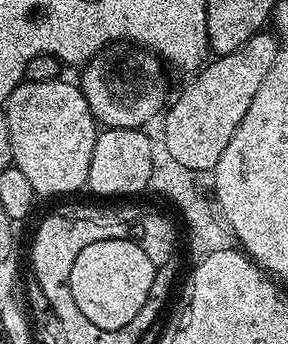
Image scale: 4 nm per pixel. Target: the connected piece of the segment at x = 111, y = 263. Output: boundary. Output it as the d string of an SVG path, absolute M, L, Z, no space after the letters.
M96 244L96 248L88 248L88 252L76 260L76 268L72 268L72 292L76 292L80 308L84 308L96 324L104 324L104 328L124 324L124 320L144 304L148 284L152 284L152 268L148 268L144 252L136 252L132 244Z

